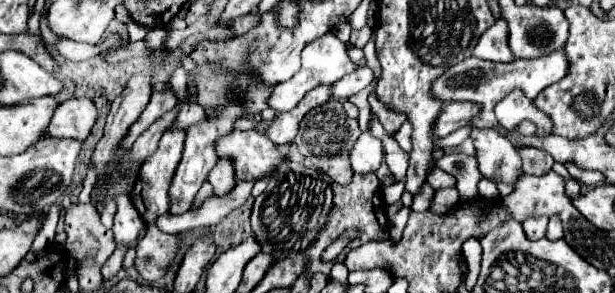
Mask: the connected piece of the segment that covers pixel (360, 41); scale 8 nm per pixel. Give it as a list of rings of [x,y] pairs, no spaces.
[[[364,26],[364,28],[360,28],[360,30],[352,30],[350,42],[356,44],[358,48],[364,48],[366,42],[370,40],[370,36],[372,36],[372,28],[370,28],[370,26]]]

